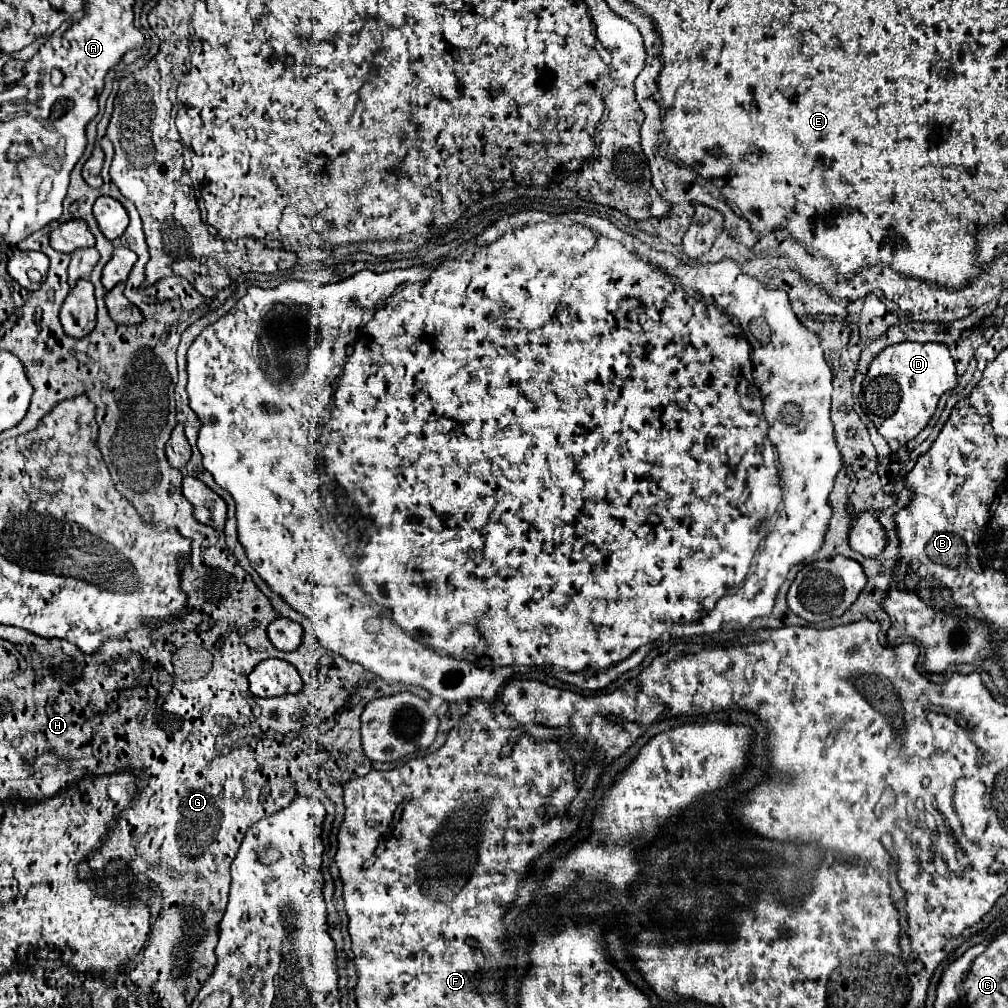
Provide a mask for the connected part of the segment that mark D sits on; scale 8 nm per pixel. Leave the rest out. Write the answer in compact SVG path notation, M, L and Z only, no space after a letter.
M901 342L885 348L869 366L863 384L861 408L875 424L877 432L887 440L891 452L915 438L933 416L943 392L957 386L953 358L945 344Z

